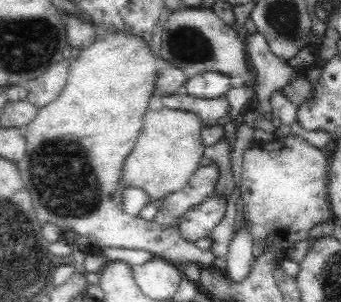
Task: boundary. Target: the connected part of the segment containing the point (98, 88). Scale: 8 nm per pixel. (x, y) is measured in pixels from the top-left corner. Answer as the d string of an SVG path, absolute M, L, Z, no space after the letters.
M122 32L104 33L90 48L80 51L69 63L68 77L64 89L55 101L39 109L36 119L24 129L26 151L17 161L21 178L32 195L36 215L42 223L54 223L71 246L77 245L84 253L97 253L102 248L143 249L182 267L185 263L196 263L199 267L215 268L214 252L196 247L194 242L183 239L178 222L168 229L158 227L156 221L144 220L140 216L126 213L122 204L122 191L126 182L122 178L122 165L141 133L153 87L159 72L154 66L154 55L146 42L136 36Z

